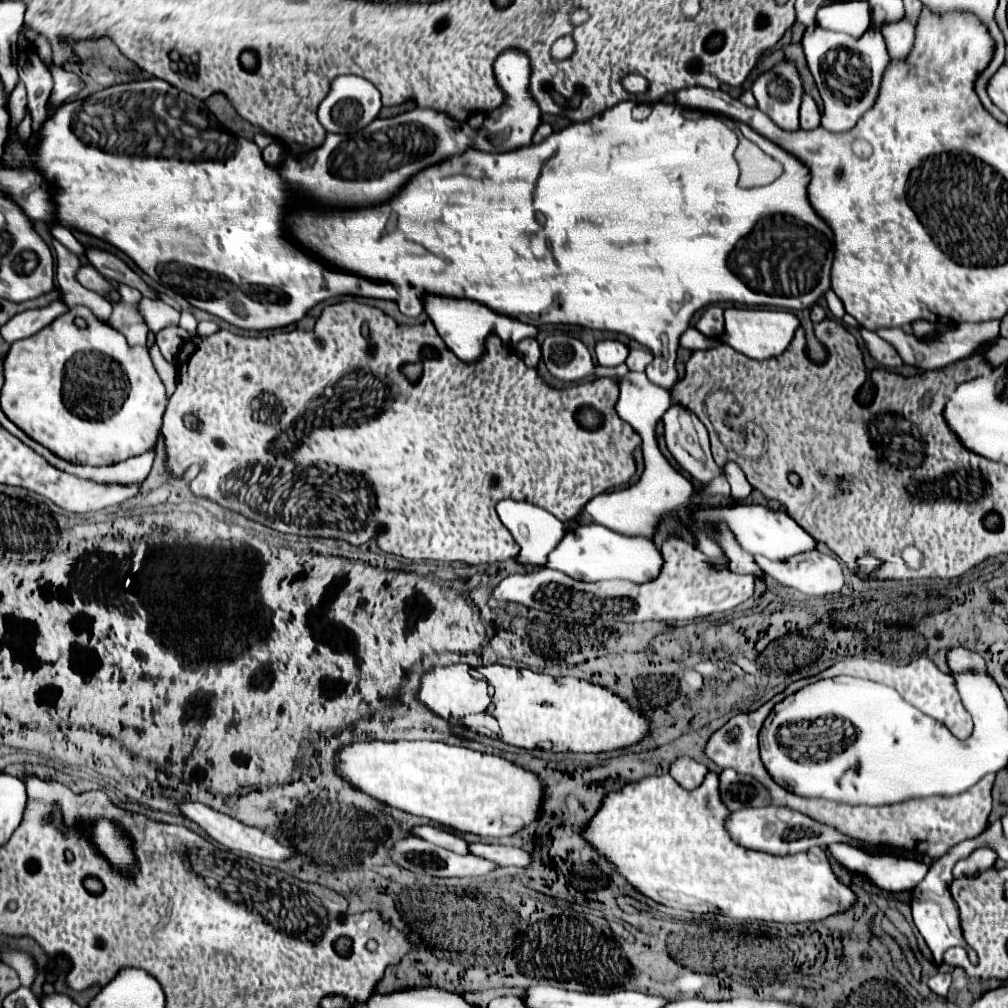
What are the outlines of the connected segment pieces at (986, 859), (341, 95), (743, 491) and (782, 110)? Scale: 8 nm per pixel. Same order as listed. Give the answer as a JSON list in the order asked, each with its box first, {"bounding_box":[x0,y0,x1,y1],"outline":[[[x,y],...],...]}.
[{"bounding_box":[953,848,997,878],"outline":[[[977,848],[975,852],[971,852],[967,858],[959,860],[953,868],[953,876],[955,878],[963,878],[963,876],[977,876],[983,870],[991,868],[997,860],[997,854],[991,848]]]},{"bounding_box":[317,76,381,134],"outline":[[[337,76],[331,82],[329,94],[323,98],[323,102],[319,104],[317,116],[321,126],[327,132],[335,132],[335,134],[347,134],[347,132],[357,132],[363,130],[371,120],[377,118],[381,110],[381,94],[379,90],[365,78],[361,76]]]},{"bounding_box":[723,462,753,498],"outline":[[[727,462],[727,466],[723,466],[723,470],[725,470],[725,476],[727,476],[729,484],[731,484],[731,494],[733,494],[733,498],[745,498],[745,496],[753,490],[751,484],[747,482],[747,478],[743,476],[739,464]]]},{"bounding_box":[753,60,803,130],"outline":[[[783,60],[783,62],[777,62],[769,72],[761,74],[753,86],[753,96],[757,100],[757,106],[777,124],[781,126],[783,130],[799,130],[799,106],[801,106],[801,100],[803,100],[803,80],[801,80],[801,74],[795,66],[793,60]]]}]

